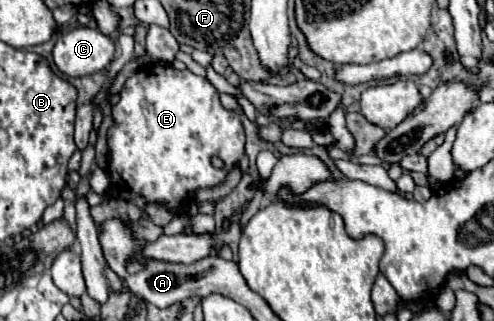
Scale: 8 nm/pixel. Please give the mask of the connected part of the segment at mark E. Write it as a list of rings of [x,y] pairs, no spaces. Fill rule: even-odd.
[[[144,65],[122,87],[120,101],[112,107],[114,125],[108,129],[108,175],[110,195],[126,199],[144,207],[148,203],[162,203],[174,211],[182,211],[188,197],[198,187],[214,187],[224,181],[226,173],[236,165],[244,153],[244,129],[236,111],[226,111],[220,105],[218,91],[204,77],[192,71],[178,71],[172,65]],[[220,157],[224,169],[214,169],[210,159]]]

